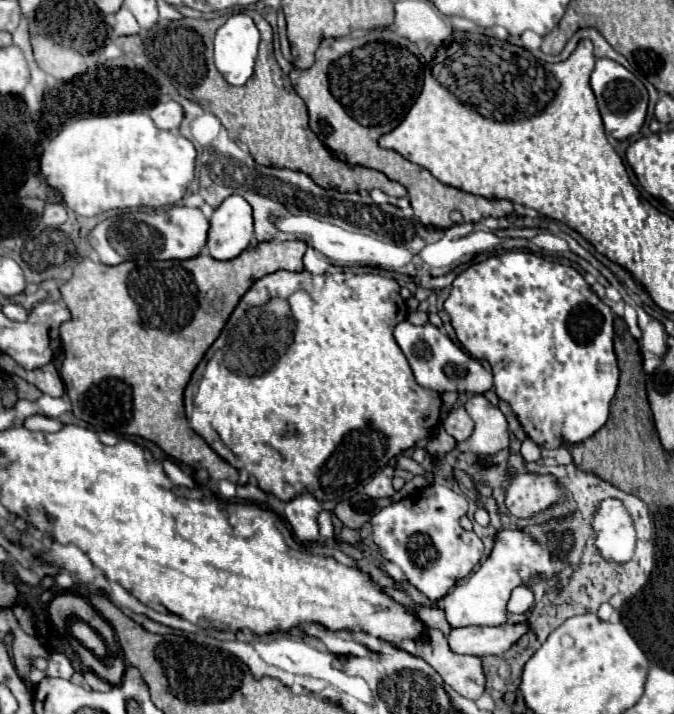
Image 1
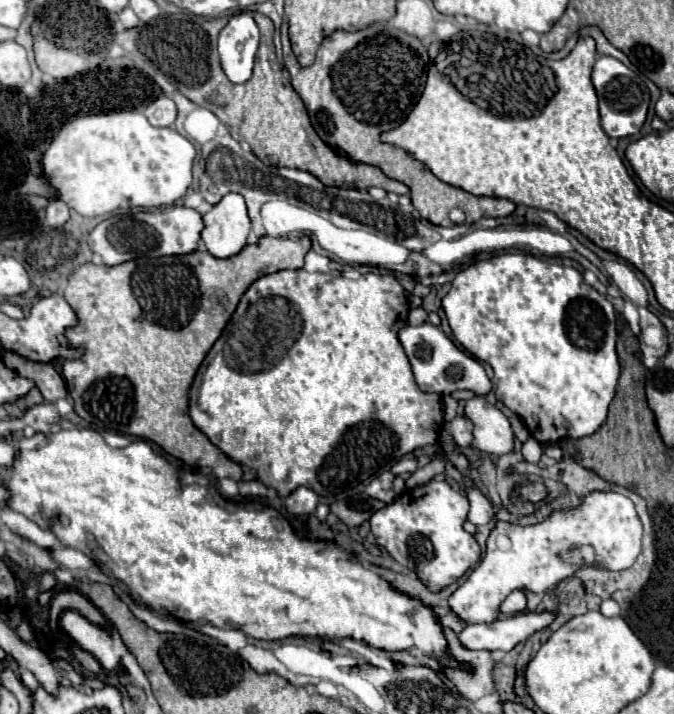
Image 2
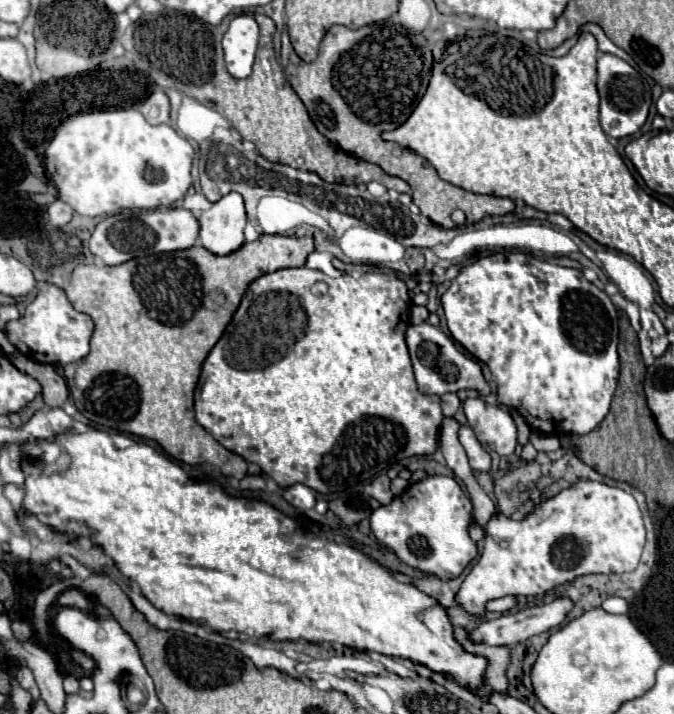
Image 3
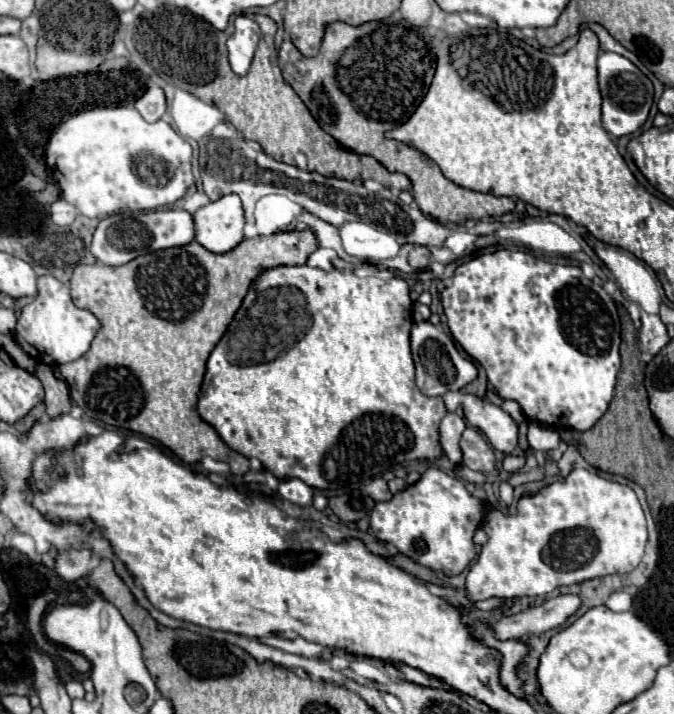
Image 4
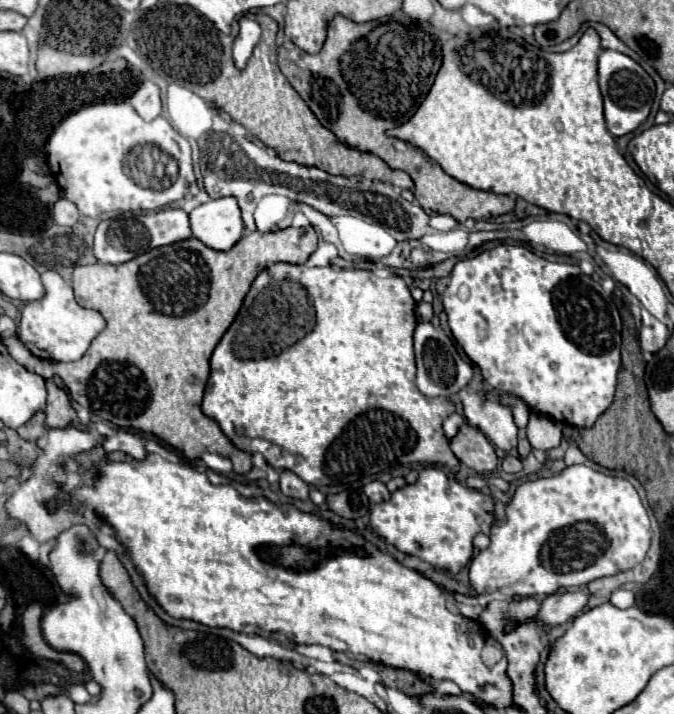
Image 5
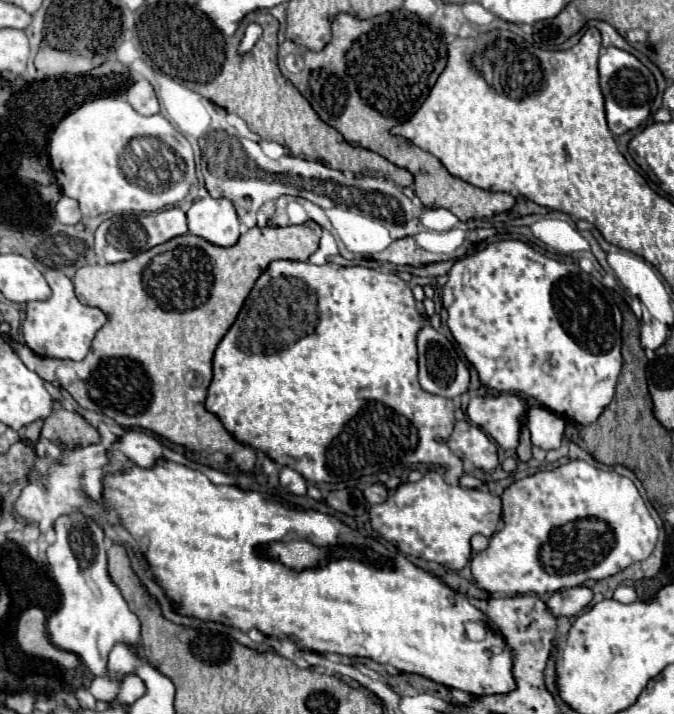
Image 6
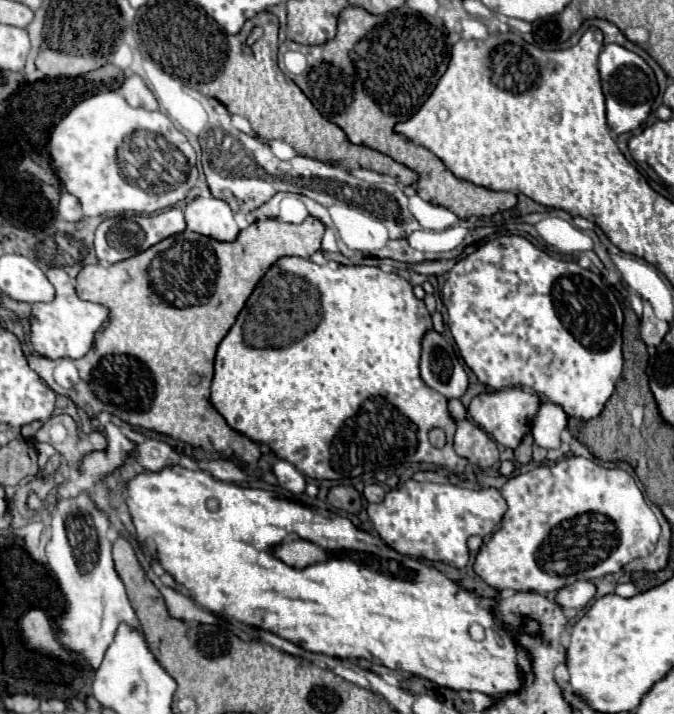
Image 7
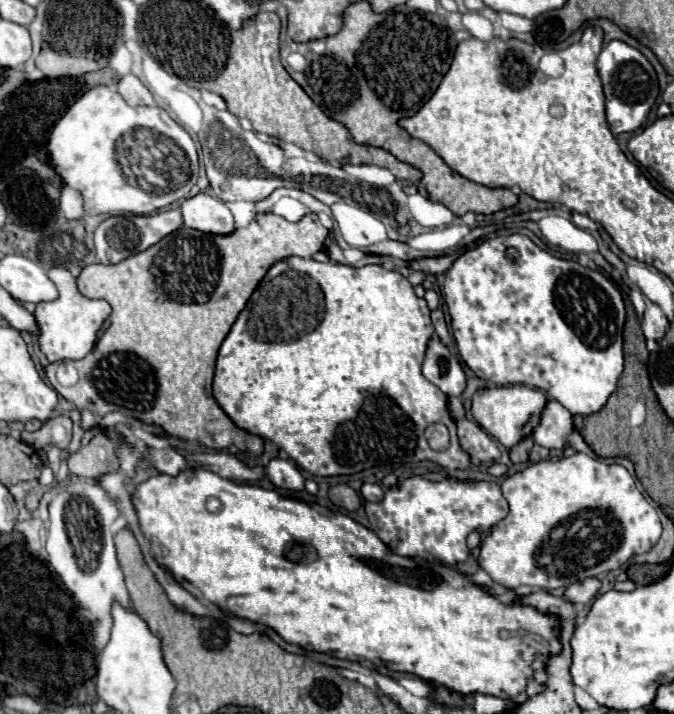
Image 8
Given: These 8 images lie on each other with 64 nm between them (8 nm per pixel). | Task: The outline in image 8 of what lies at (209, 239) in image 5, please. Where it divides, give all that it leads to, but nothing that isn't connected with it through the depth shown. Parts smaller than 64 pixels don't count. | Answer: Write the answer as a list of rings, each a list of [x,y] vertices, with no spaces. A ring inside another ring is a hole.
[[[196,194],[182,202],[184,224],[204,234],[232,234],[236,230],[230,208],[216,196]]]

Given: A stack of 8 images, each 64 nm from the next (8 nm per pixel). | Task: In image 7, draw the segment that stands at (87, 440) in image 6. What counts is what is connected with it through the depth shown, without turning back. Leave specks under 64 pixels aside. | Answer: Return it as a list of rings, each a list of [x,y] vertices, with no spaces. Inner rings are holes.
[[[56,414],[44,422],[44,426],[36,432],[32,442],[48,442],[62,456],[66,456],[70,468],[80,466],[80,458],[92,450],[104,450],[106,438],[102,432],[78,434],[76,420],[68,414]]]

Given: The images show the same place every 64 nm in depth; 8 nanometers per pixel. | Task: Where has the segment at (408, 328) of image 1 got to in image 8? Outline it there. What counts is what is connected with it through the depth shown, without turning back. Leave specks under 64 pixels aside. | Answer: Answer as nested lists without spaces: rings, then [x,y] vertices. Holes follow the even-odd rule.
[[[436,334],[428,340],[422,374],[446,396],[460,396],[466,388],[466,376],[460,366],[460,360],[450,352],[446,344],[440,342]]]

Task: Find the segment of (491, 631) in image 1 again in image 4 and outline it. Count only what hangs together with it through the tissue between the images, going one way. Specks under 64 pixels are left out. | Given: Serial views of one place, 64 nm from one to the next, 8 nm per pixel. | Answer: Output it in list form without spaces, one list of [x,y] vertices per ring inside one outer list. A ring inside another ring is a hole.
[[[560,594],[544,600],[538,608],[530,606],[518,614],[504,616],[492,624],[492,630],[498,640],[520,640],[532,634],[542,634],[562,626],[580,608],[580,604],[582,602],[576,594]]]

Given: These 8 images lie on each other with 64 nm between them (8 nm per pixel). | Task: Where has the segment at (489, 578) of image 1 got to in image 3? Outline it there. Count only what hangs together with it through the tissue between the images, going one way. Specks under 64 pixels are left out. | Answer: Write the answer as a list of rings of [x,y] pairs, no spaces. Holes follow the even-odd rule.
[[[580,480],[538,506],[526,520],[514,522],[496,513],[486,524],[484,552],[464,578],[456,602],[472,616],[484,618],[486,602],[514,594],[546,594],[582,574],[622,574],[638,566],[646,530],[632,494],[600,482]]]

